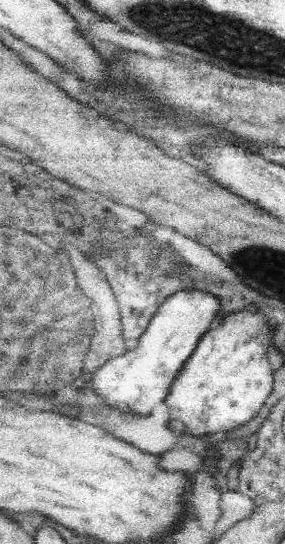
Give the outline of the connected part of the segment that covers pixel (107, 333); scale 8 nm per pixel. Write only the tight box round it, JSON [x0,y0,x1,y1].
[64,244,129,373]

